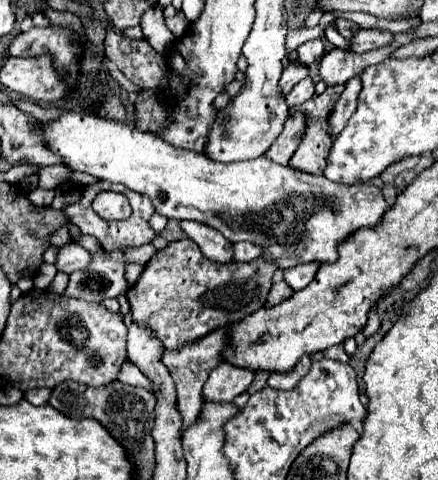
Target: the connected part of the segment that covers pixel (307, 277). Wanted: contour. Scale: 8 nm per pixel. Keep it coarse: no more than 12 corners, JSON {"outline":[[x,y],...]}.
{"outline":[[304,263],[284,271],[294,291],[306,287],[318,271],[318,263]]}

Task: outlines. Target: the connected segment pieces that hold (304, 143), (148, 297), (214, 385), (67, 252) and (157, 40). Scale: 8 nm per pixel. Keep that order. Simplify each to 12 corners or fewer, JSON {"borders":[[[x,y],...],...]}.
{"borders":[[[328,87],[290,113],[308,129],[290,167],[322,175],[332,137],[328,115],[342,87]],[[192,239],[126,291],[166,349],[264,307],[276,269],[222,265]],[[222,361],[204,385],[204,403],[230,403],[254,371]],[[78,243],[58,249],[54,267],[74,273],[90,263],[90,253]],[[160,7],[144,13],[144,39],[164,53],[172,47],[174,35],[164,23]]]}

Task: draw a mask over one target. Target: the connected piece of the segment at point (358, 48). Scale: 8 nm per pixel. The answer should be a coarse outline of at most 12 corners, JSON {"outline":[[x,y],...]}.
{"outline":[[360,29],[348,49],[366,53],[392,41],[392,33]]}

